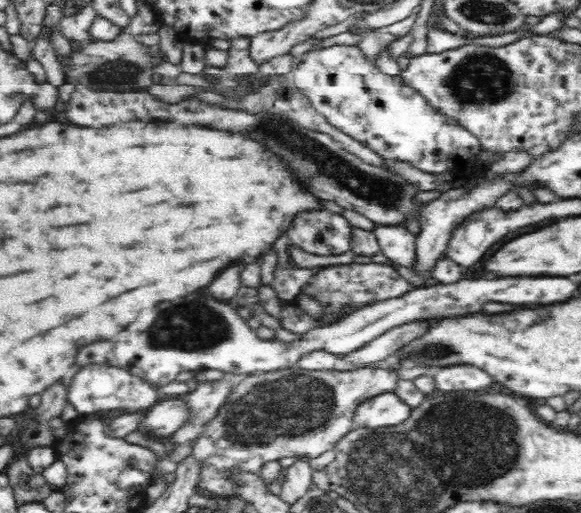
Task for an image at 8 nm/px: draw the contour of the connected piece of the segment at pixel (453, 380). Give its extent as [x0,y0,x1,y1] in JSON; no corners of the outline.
[432,365,490,391]

